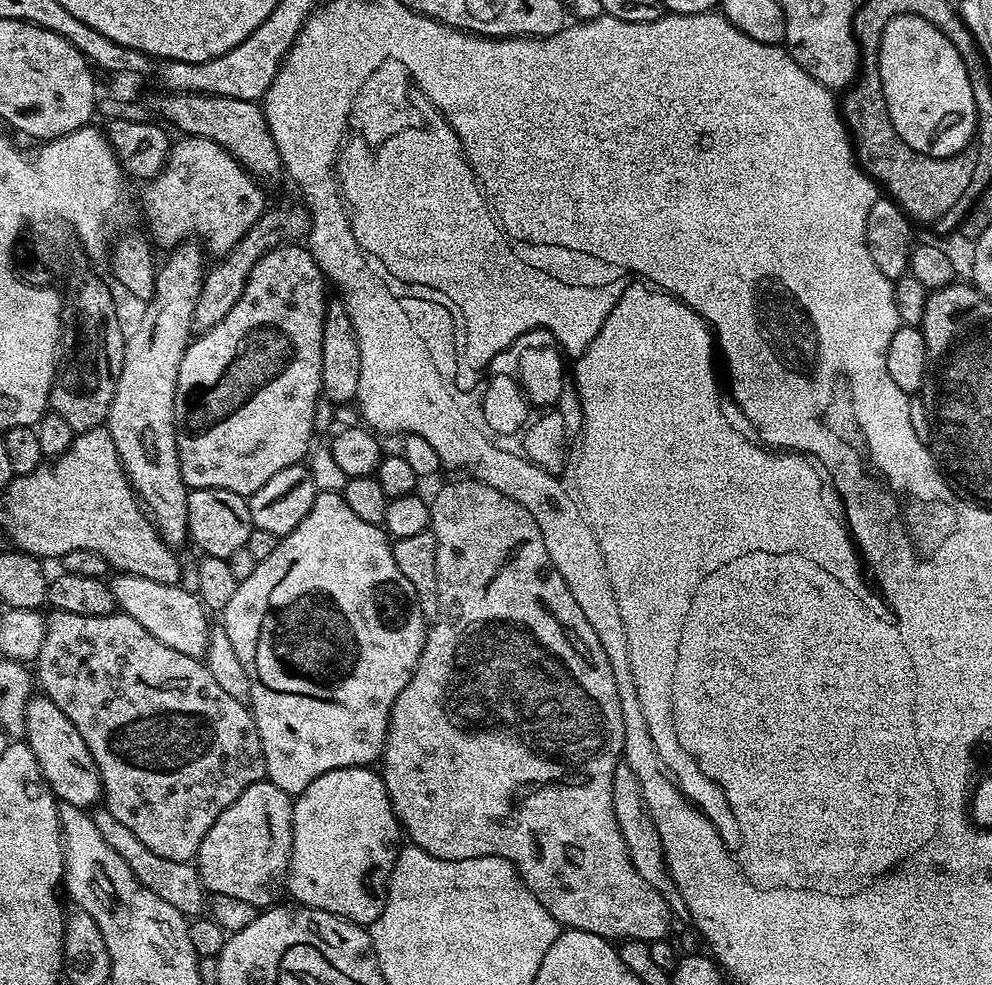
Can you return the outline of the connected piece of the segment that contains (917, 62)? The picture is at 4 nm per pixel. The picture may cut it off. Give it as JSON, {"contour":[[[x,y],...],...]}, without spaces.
{"contour":[[[910,10],[898,16],[889,16],[880,39],[878,74],[882,94],[888,103],[890,122],[894,122],[894,130],[898,130],[898,138],[902,138],[906,146],[918,154],[946,158],[956,156],[973,143],[976,135],[976,96],[971,76],[954,42],[950,42],[950,38],[946,38],[938,26],[926,22],[926,18],[915,16]]]}

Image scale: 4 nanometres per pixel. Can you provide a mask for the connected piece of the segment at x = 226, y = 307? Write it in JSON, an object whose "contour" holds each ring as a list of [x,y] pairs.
{"contour":[[[303,203],[280,204],[277,208],[269,207],[254,222],[254,226],[244,235],[239,242],[234,245],[229,252],[224,253],[215,261],[216,265],[209,267],[204,273],[202,290],[198,294],[198,302],[194,305],[192,315],[193,333],[209,332],[230,310],[234,307],[234,302],[242,298],[242,290],[246,290],[246,282],[250,278],[250,270],[270,250],[280,247],[281,244],[289,242],[300,242],[307,237],[308,227],[312,221],[311,215]]]}

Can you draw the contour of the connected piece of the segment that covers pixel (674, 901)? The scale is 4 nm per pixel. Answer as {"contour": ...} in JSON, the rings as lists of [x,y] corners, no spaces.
{"contour":[[[622,762],[614,770],[610,798],[614,798],[614,818],[618,818],[618,830],[622,834],[622,842],[626,842],[626,854],[630,854],[630,862],[634,870],[638,870],[638,874],[642,874],[642,878],[646,878],[646,882],[650,882],[650,886],[654,886],[654,890],[662,894],[666,906],[672,909],[677,917],[687,917],[686,902],[678,886],[674,886],[674,878],[666,866],[662,838],[658,838],[658,826],[654,826],[650,818],[648,807],[644,805],[642,798],[642,786],[638,786],[638,778],[634,775],[634,770],[630,770],[628,764]]]}

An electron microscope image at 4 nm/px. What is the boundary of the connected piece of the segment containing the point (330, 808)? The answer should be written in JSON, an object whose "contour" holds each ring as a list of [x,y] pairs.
{"contour":[[[371,767],[330,770],[300,795],[292,806],[292,857],[288,863],[286,892],[295,903],[305,908],[317,908],[353,920],[361,926],[371,926],[382,914],[388,896],[388,879],[402,844],[402,829],[392,809],[392,800],[384,785],[384,777]]]}

